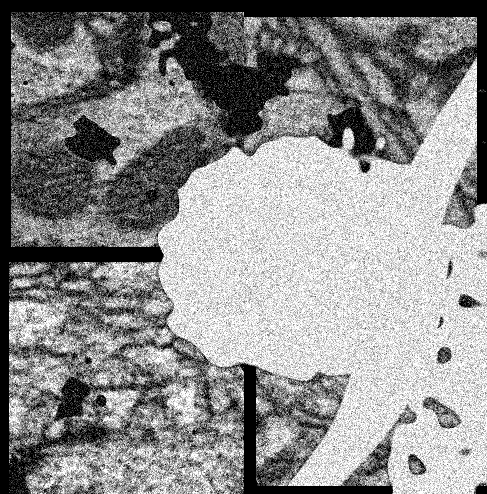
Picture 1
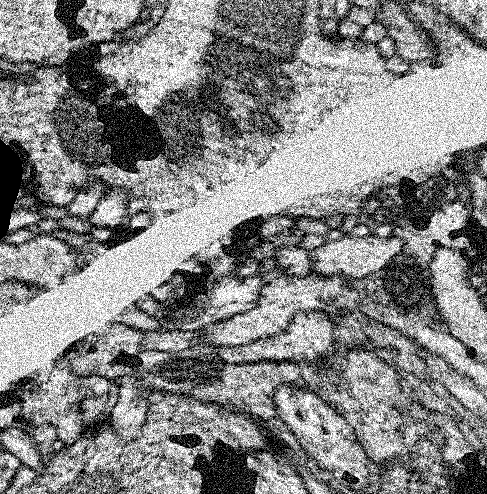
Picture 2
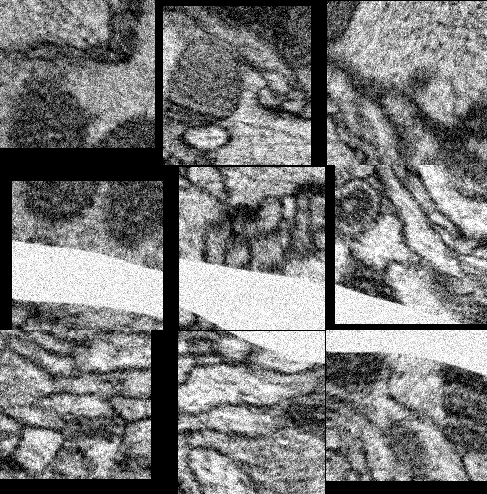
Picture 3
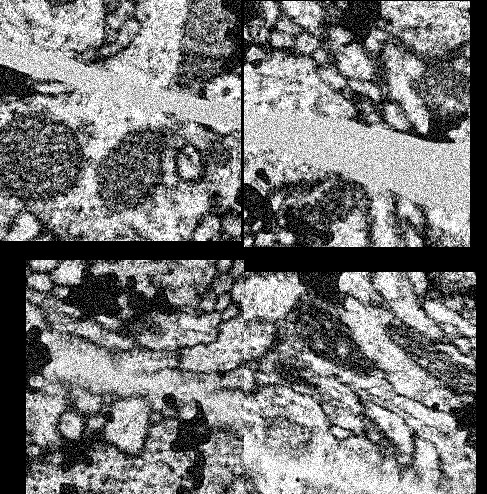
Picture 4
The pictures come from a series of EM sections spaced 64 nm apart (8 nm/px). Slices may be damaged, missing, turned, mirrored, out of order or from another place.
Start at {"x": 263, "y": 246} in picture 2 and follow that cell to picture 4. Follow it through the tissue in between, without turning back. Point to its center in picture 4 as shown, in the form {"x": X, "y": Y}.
{"x": 224, "y": 283}

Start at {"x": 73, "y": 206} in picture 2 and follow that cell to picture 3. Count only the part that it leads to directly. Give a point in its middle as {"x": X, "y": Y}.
{"x": 22, "y": 308}

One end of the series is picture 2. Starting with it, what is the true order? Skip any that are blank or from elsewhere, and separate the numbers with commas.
2, 4, 3, 1

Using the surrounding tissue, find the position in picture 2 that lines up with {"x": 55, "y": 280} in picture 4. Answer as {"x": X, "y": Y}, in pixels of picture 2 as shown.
{"x": 94, "y": 221}

